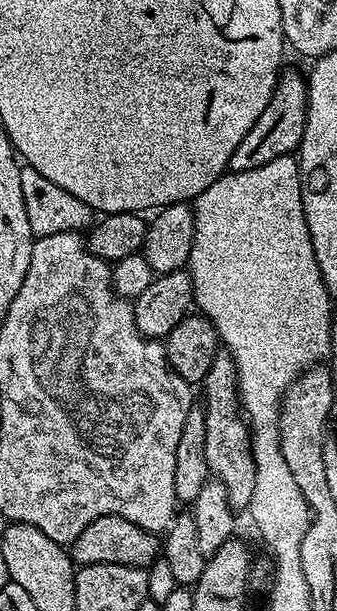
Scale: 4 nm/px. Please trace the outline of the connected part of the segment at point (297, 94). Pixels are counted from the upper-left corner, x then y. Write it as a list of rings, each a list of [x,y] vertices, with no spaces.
[[[284,70],[280,74],[273,97],[269,97],[269,105],[265,105],[265,113],[257,117],[253,129],[233,149],[229,167],[233,171],[245,169],[257,169],[269,161],[273,161],[282,155],[292,154],[298,148],[305,133],[305,121],[307,120],[307,81],[301,74],[295,71]]]

